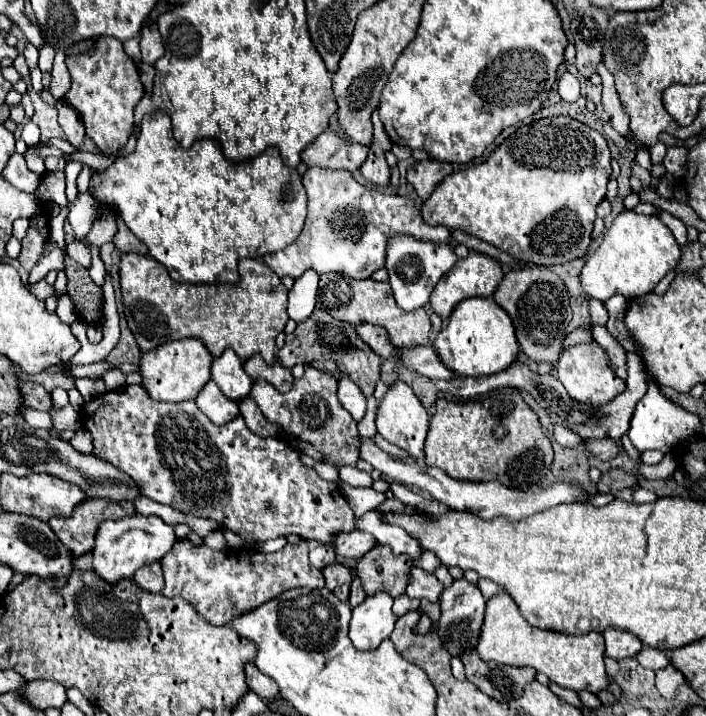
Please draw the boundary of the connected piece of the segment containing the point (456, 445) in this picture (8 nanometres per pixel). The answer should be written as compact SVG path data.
M493 391L491 395L469 403L439 399L435 407L437 411L431 417L431 427L425 441L425 463L429 467L439 467L443 473L459 481L499 481L501 485L509 485L515 489L535 489L549 471L553 461L551 441L543 435L537 415L527 407L519 391Z

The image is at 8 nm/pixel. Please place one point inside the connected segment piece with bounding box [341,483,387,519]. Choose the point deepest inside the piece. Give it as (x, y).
(362, 500)

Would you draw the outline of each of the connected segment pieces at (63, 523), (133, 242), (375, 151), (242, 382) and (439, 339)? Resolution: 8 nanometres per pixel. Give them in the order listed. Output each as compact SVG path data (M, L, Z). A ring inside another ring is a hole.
M87 499L81 503L71 517L51 517L49 527L61 539L61 543L73 551L75 557L93 551L95 535L99 525L109 519L121 519L135 515L131 501L109 501L109 499Z
M117 217L117 223L119 223L119 233L113 237L113 243L119 251L123 253L141 253L141 255L147 255L147 247L127 229L127 225L121 221L121 217Z
M377 109L371 115L373 127L375 127L375 135L373 135L373 143L369 147L369 155L367 161L361 165L361 173L367 181L375 183L375 185L389 185L389 177L391 177L391 169L385 161L385 153L391 149L391 141L389 137L383 133L383 125L379 121L379 113Z
M225 349L221 357L213 359L211 375L213 381L221 387L223 395L233 401L245 399L253 387L253 383L243 371L243 361L235 355L233 349Z
M489 297L489 299L467 299L461 301L439 335L433 341L435 351L439 353L441 361L459 373L461 377L487 377L505 371L513 361L517 361L519 345L515 337L513 323L509 315Z

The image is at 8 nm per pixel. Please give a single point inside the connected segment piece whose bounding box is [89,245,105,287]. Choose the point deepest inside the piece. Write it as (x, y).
(97, 271)

